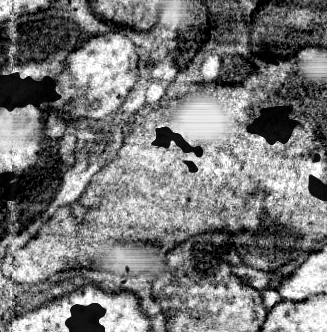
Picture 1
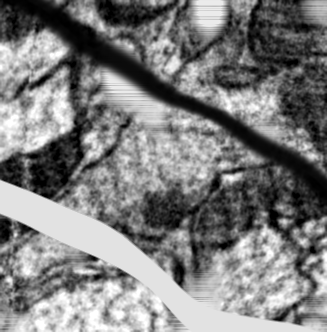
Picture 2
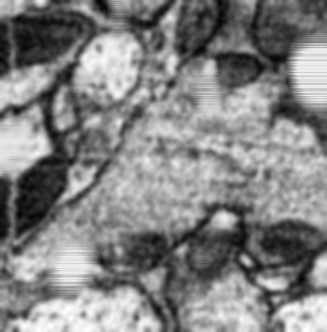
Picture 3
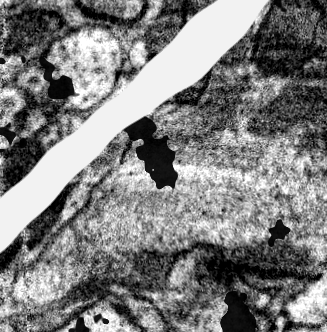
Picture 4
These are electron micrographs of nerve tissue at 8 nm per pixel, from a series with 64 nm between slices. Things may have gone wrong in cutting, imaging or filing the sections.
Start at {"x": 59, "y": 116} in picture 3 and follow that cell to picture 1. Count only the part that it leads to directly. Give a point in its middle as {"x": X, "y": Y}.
{"x": 54, "y": 129}

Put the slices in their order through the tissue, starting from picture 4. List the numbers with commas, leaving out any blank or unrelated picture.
4, 1, 3, 2

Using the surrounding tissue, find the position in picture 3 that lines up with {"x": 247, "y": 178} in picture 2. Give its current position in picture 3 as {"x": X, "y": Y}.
{"x": 226, "y": 215}

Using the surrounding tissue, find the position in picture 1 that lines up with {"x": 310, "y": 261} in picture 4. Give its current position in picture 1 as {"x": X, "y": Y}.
{"x": 296, "y": 243}

